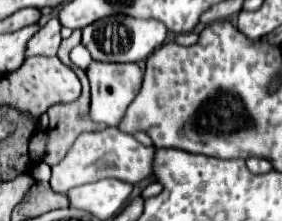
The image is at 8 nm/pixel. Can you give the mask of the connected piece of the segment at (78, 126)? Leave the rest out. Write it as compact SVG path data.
M72 65L74 73L80 77L82 83L82 95L72 101L72 103L56 103L48 109L50 125L48 125L48 141L46 141L46 151L40 161L46 165L56 165L66 151L72 147L72 141L84 133L84 131L102 131L106 125L94 123L90 119L88 107L90 107L90 87L88 87L88 77L86 71L80 67Z

